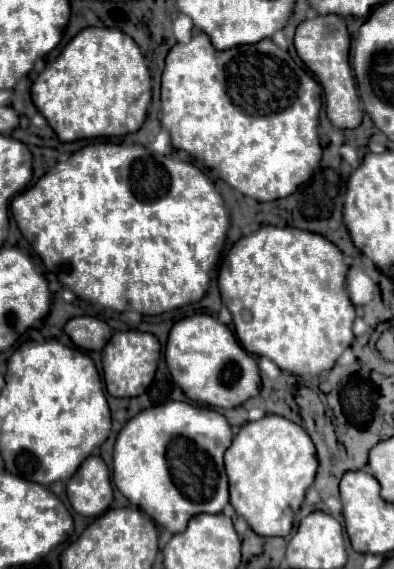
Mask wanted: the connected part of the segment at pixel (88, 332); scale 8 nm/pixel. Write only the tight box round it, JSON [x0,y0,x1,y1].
[65,316,111,350]

